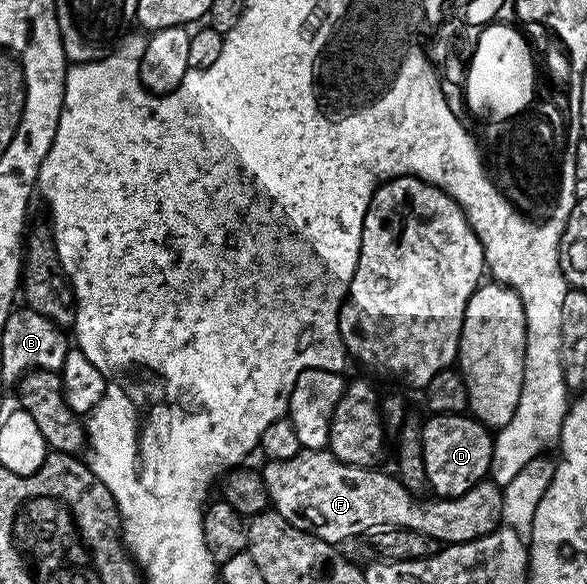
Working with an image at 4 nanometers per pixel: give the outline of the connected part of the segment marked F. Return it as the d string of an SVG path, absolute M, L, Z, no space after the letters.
M303 450L292 458L266 460L263 465L262 481L273 511L302 532L335 546L341 545L341 540L388 528L411 528L442 546L463 544L494 531L500 524L502 488L489 478L459 496L429 498L417 504L397 475L345 464L328 450Z

